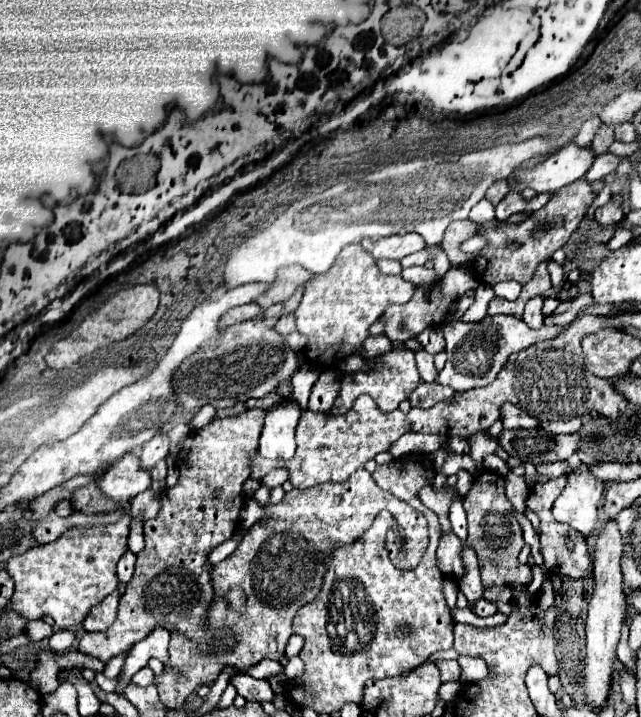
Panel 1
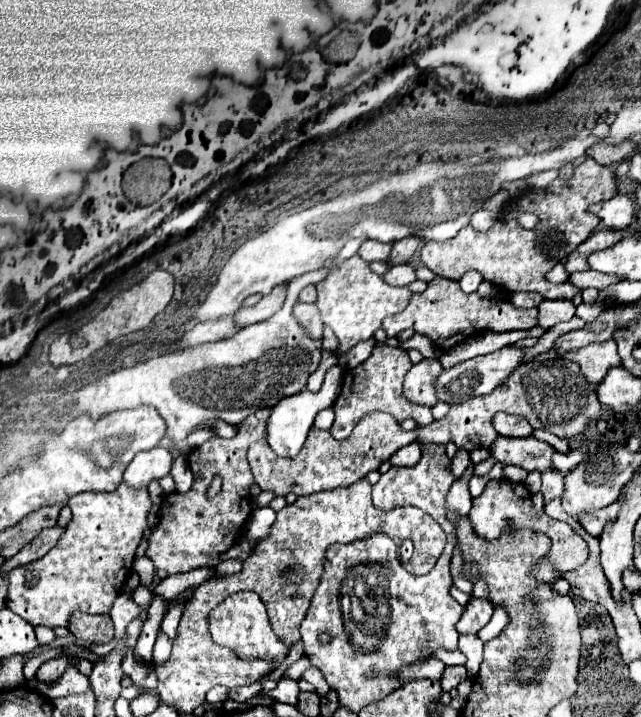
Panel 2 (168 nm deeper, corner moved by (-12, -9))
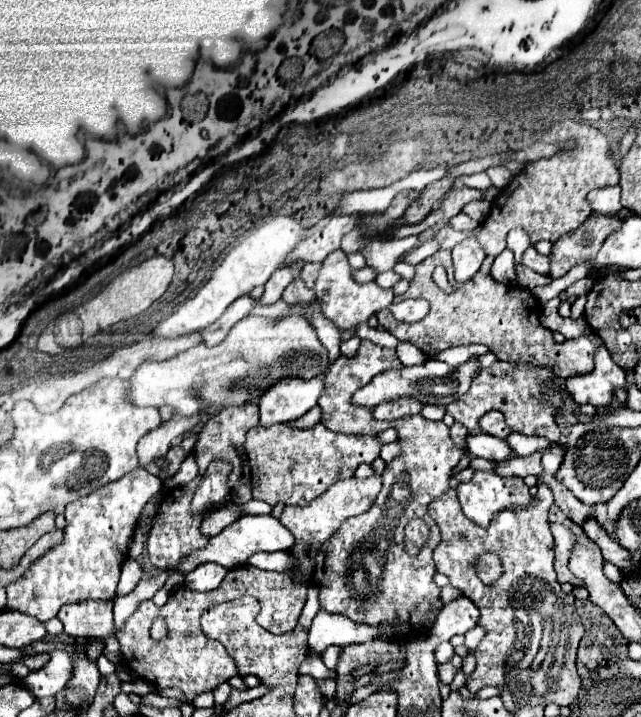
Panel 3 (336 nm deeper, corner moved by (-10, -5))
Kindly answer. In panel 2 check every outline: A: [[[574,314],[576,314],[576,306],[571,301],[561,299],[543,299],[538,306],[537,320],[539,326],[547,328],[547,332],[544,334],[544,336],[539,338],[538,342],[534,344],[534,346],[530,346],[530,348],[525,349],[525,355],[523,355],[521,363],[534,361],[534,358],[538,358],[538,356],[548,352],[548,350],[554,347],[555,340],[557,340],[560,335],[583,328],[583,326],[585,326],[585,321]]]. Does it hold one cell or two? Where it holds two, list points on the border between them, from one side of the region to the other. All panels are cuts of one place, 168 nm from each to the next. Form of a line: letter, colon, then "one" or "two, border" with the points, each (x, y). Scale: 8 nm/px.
A: two, border (574, 316), (566, 321), (559, 321), (547, 329)

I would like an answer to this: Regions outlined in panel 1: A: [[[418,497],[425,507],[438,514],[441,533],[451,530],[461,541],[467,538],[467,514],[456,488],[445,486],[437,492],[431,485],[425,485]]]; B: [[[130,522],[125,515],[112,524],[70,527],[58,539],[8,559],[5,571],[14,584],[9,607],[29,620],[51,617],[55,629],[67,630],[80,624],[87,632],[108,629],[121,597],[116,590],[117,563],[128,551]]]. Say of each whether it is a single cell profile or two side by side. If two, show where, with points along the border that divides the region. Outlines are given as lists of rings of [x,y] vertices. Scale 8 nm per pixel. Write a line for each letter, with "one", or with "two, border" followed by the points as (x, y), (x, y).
A: two, border (457, 497), (449, 504), (447, 514), (451, 529)
B: two, border (115, 590), (107, 594), (89, 611), (83, 623)

